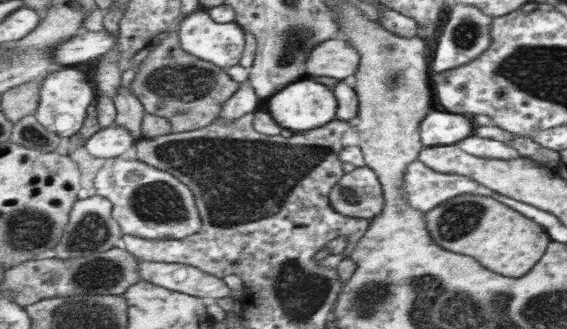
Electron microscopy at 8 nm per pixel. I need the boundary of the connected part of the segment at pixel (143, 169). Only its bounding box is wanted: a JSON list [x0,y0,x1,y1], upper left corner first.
[93,157,204,240]

